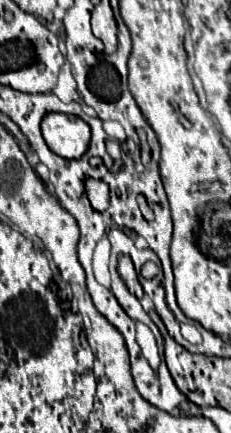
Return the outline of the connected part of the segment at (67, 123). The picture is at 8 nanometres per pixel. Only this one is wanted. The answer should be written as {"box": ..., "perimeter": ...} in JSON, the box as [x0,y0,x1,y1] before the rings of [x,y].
{"box":[41,114,91,160],"perimeter":[[[47,114],[41,122],[41,130],[47,146],[61,158],[77,160],[89,148],[91,128],[79,116]]]}

